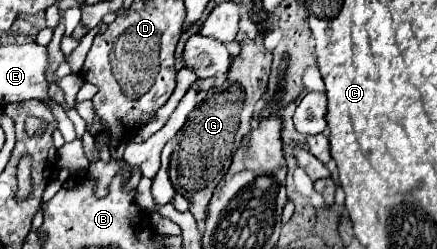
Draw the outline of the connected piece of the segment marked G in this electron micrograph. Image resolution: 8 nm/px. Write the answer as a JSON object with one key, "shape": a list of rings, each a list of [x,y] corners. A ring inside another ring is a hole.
{"shape":[[[259,21],[257,25],[257,37],[245,37],[241,41],[241,53],[231,61],[231,69],[227,73],[231,77],[227,79],[227,87],[215,85],[211,93],[195,105],[185,125],[177,133],[177,147],[171,155],[173,183],[191,201],[191,213],[197,225],[203,224],[207,217],[207,203],[211,201],[213,187],[223,179],[235,151],[243,145],[243,139],[249,135],[255,103],[263,97],[267,87],[267,77],[271,69],[271,51],[267,51],[263,45],[267,25],[265,21]]]}

